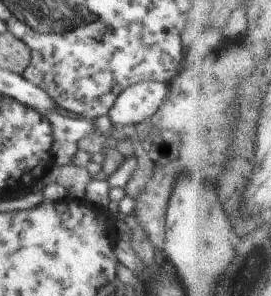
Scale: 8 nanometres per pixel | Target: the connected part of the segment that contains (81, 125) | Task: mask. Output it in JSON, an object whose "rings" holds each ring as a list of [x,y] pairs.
{"rings":[[[51,112],[45,116],[53,128],[54,142],[51,155],[54,167],[71,165],[73,155],[78,152],[78,141],[96,130],[93,120],[81,117],[67,117],[61,113]]]}

